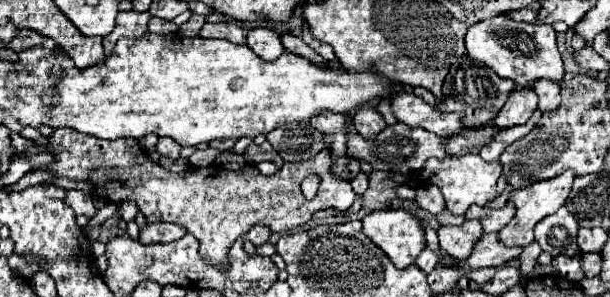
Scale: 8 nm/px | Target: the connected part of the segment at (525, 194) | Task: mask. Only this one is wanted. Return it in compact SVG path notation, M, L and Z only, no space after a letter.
M567 169L567 171L563 171L559 177L553 177L551 181L539 181L539 183L527 187L527 189L513 191L513 193L511 193L511 203L515 205L517 213L515 213L515 217L511 219L511 223L499 231L501 241L503 241L505 245L511 245L511 247L515 247L515 245L523 245L523 247L529 245L529 243L533 241L533 225L539 223L539 219L543 219L545 215L555 213L555 211L567 201L575 177L577 177L575 171L573 171L573 169Z

